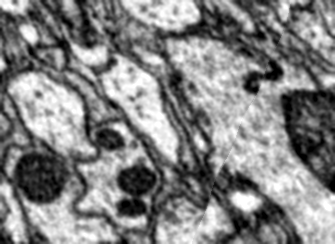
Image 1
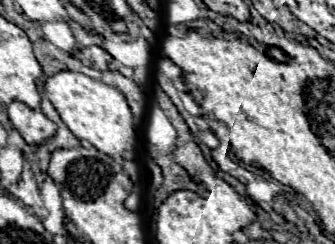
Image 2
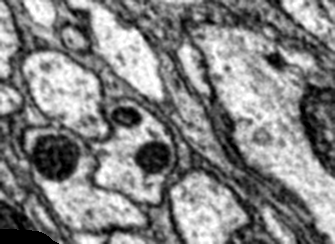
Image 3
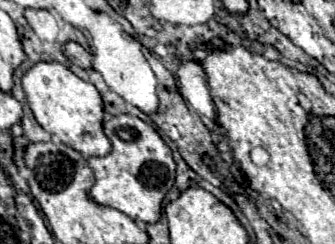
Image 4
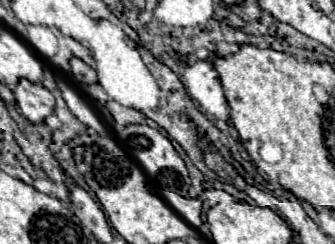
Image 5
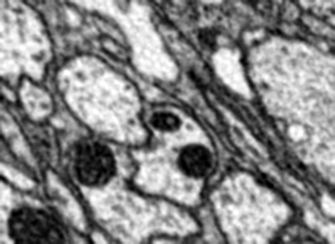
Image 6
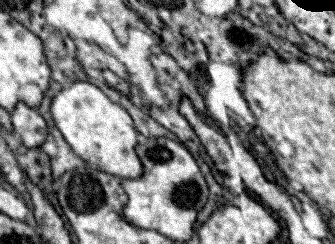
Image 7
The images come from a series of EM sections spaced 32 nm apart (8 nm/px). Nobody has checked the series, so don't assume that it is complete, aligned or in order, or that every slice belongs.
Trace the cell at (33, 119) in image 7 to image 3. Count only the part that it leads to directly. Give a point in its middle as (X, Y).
(5, 99)

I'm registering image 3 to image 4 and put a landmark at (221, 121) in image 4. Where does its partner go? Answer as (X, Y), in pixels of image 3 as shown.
(222, 102)

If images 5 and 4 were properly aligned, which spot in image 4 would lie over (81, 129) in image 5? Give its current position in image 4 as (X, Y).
(47, 138)

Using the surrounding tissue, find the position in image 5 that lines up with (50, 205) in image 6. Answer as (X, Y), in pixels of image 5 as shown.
(69, 208)

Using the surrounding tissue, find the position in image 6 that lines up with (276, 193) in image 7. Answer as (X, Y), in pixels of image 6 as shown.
(289, 176)

